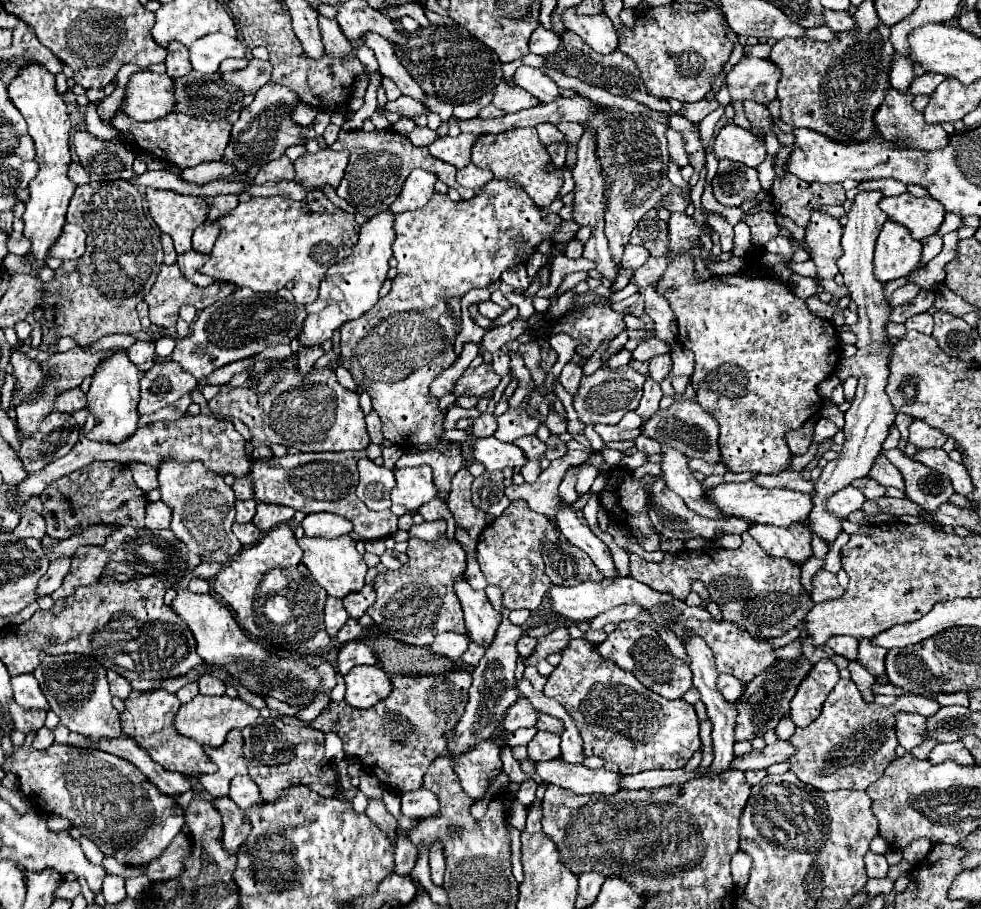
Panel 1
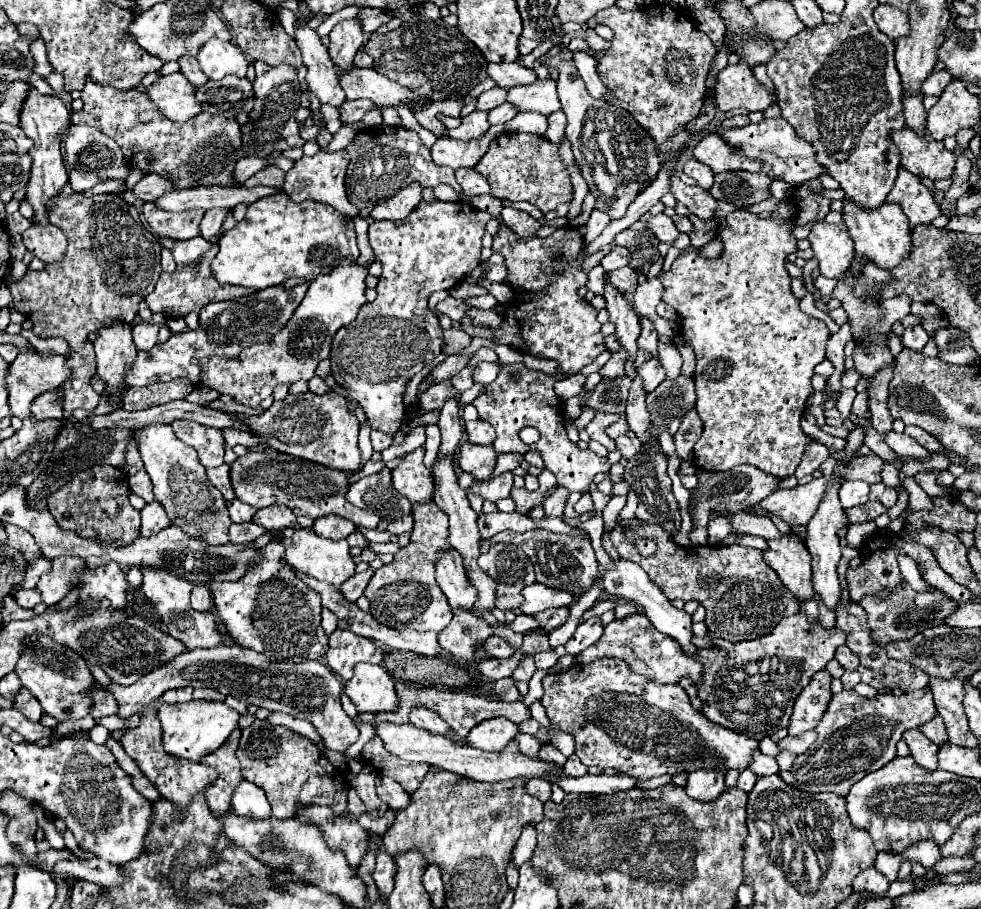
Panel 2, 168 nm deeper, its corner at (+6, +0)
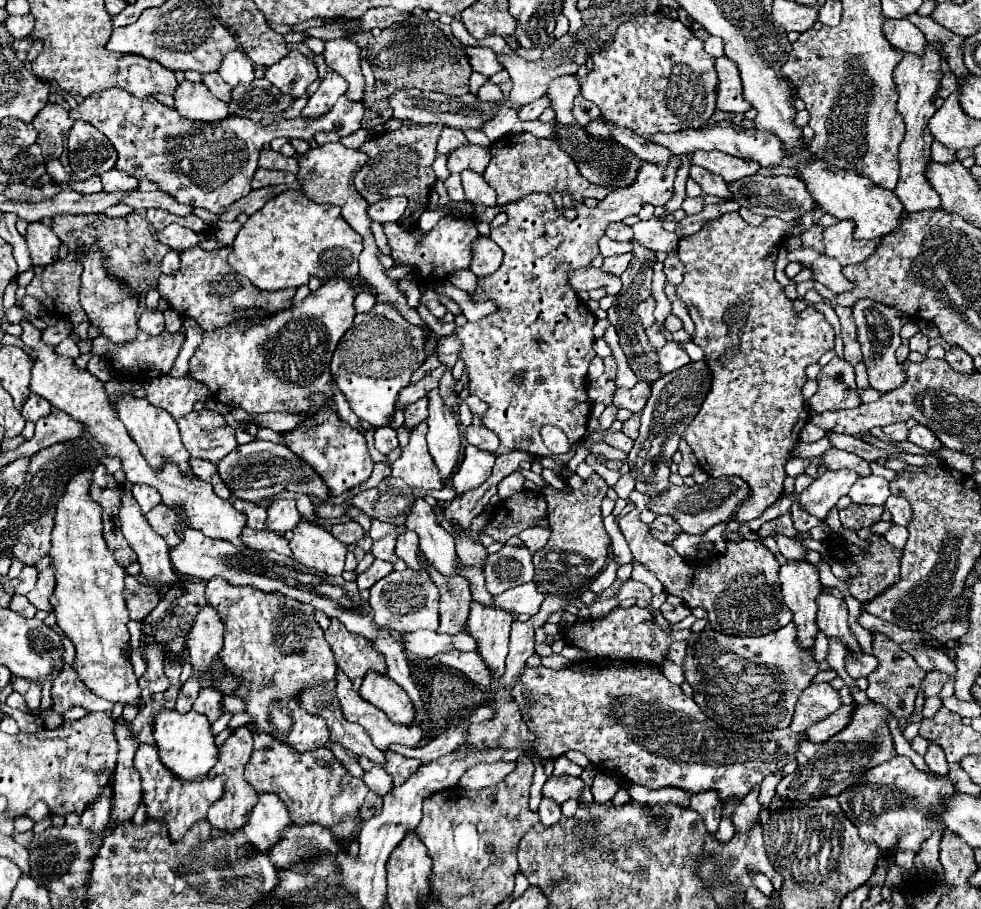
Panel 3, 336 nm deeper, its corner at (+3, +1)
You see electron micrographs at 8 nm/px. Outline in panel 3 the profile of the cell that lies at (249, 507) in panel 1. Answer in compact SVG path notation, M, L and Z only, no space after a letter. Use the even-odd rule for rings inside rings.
M233 499L233 505L237 507L237 511L243 511L243 515L247 517L247 527L251 529L265 529L265 519L267 519L267 511L255 503L247 503L241 499Z

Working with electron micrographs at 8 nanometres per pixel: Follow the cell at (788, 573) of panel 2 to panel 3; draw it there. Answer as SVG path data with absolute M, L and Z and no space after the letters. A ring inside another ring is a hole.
M787 561L779 569L783 601L793 611L793 623L797 627L797 639L803 647L813 647L817 635L817 603L815 597L821 591L819 571L809 561Z

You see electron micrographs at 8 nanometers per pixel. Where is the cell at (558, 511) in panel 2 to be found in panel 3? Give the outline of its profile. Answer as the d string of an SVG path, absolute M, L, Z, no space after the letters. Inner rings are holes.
M539 525L539 527L529 527L527 531L521 531L517 537L519 537L531 551L535 551L535 549L543 547L543 543L547 543L547 539L549 539L549 535L551 535L549 529L551 529L551 527L543 527L543 525Z

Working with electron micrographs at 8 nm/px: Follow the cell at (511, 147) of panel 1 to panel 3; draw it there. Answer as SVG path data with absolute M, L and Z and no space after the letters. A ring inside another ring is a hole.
M531 133L505 135L497 139L491 145L491 163L487 165L483 177L497 191L497 205L507 205L535 191L537 193L559 191L563 197L569 195L575 201L583 201L585 197L603 199L607 195L605 187L595 187L579 175L575 161L569 155L565 155L565 151L555 141L537 139Z

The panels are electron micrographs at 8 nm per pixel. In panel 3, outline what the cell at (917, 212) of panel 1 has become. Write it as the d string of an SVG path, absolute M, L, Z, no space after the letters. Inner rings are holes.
M927 43L923 55L905 53L903 55L903 61L899 61L899 65L893 71L893 79L895 79L895 85L899 89L897 111L903 115L903 121L907 125L905 139L903 139L903 145L899 149L899 165L901 165L901 171L899 171L899 183L897 183L895 193L903 201L907 213L935 211L935 209L941 207L939 195L927 185L927 179L923 175L925 165L931 159L931 141L933 141L927 123L929 123L929 119L935 113L933 97L937 95L939 83L941 83L941 77L943 77L939 65L941 65L939 51L935 51L935 45L933 43Z

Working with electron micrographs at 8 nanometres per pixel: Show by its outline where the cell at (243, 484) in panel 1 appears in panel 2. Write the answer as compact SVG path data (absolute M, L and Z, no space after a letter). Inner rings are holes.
M222 464L218 468L208 468L206 474L208 474L208 480L222 492L224 500L236 498L232 492L232 486L230 486L230 466L228 464Z

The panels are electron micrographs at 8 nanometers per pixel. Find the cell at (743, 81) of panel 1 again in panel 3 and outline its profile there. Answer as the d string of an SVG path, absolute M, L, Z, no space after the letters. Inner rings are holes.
M719 57L715 61L715 69L719 75L717 89L717 109L727 113L745 113L751 109L751 103L743 99L743 85L739 79L739 69L727 57Z

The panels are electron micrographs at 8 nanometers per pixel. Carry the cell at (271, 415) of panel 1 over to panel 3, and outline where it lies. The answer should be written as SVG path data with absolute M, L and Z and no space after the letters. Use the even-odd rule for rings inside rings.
M319 407L299 415L305 417L303 423L299 423L299 427L293 431L281 433L283 441L295 455L307 461L325 479L331 495L341 495L343 491L357 487L369 479L373 471L373 459L367 451L367 443L361 431L353 429L331 407Z

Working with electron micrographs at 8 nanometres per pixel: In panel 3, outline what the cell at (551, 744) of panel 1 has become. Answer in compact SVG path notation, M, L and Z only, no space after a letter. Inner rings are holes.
M565 755L557 757L555 759L555 769L553 769L553 775L573 775L573 777L579 777L581 775L581 767L575 765L573 761L569 761Z

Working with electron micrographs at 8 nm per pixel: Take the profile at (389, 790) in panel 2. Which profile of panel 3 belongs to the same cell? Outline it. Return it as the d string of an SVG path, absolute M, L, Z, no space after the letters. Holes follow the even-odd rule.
M375 765L371 771L365 773L363 781L367 783L367 787L377 793L377 795L387 795L391 789L393 789L393 779L391 775L387 775L387 771L381 767L381 765Z

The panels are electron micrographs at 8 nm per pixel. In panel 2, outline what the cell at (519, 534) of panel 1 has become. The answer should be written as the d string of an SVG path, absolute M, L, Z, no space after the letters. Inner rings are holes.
M492 544L488 552L484 552L478 564L488 572L496 582L496 608L498 610L516 610L520 608L520 592L524 586L536 582L534 570L528 556L522 550L514 550L506 544Z

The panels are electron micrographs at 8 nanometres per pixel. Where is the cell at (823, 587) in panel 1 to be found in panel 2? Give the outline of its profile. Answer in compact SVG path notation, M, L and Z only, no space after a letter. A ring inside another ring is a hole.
M840 602L838 608L836 608L836 614L838 614L836 626L842 628L848 634L846 646L852 648L852 652L856 652L860 656L858 672L860 672L864 684L870 684L878 694L896 694L896 696L908 694L912 690L920 690L920 688L928 686L928 674L924 674L920 668L916 668L916 666L912 666L908 662L892 660L886 654L886 648L882 648L876 640L870 638L872 628L868 626L868 616L866 616L864 608L860 608L856 602L850 602L850 604Z

